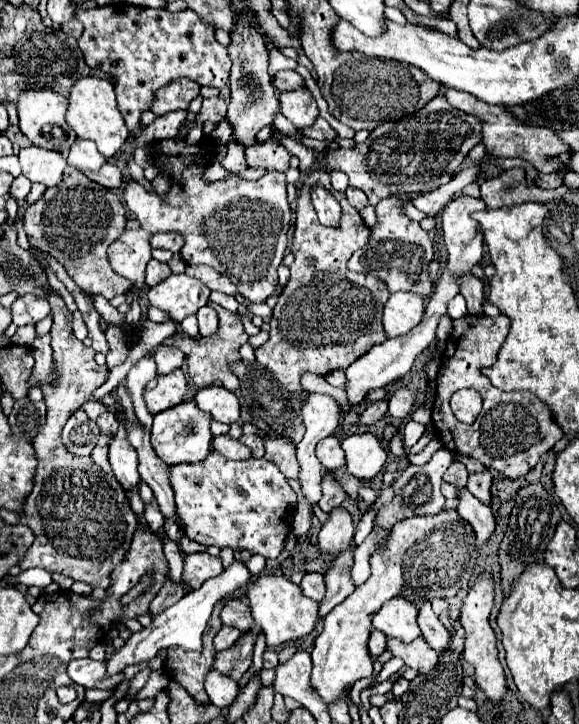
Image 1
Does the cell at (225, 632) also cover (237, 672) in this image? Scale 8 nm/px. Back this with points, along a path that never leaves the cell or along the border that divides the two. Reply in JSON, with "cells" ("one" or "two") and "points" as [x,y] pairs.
{"cells":"two","points":[[217,652],[228,650],[228,647],[231,647],[240,638],[241,633]]}

